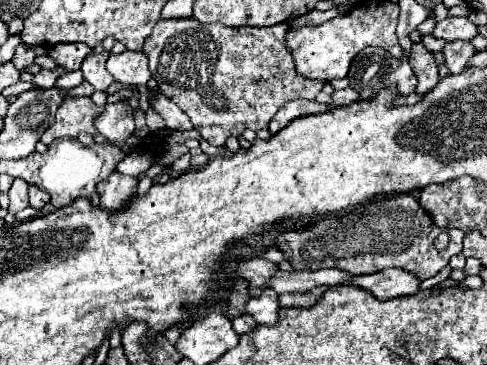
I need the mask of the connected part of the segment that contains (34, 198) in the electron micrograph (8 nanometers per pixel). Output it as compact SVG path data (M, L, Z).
M29 185L29 205L35 209L41 209L45 203L49 203L49 195L43 189Z

